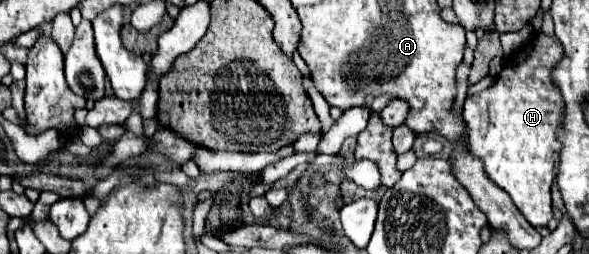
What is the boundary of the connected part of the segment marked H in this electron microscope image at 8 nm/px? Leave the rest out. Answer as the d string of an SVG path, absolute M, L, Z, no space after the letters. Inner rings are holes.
M543 33L535 35L519 55L511 57L509 63L497 75L497 81L479 95L471 95L465 99L463 121L467 125L467 149L471 155L483 161L485 175L509 193L515 207L523 213L523 217L533 227L547 227L553 217L551 211L551 185L559 173L559 151L561 143L557 133L563 123L563 99L561 91L551 81L551 73L555 65L563 59L563 47L555 37L547 37Z

